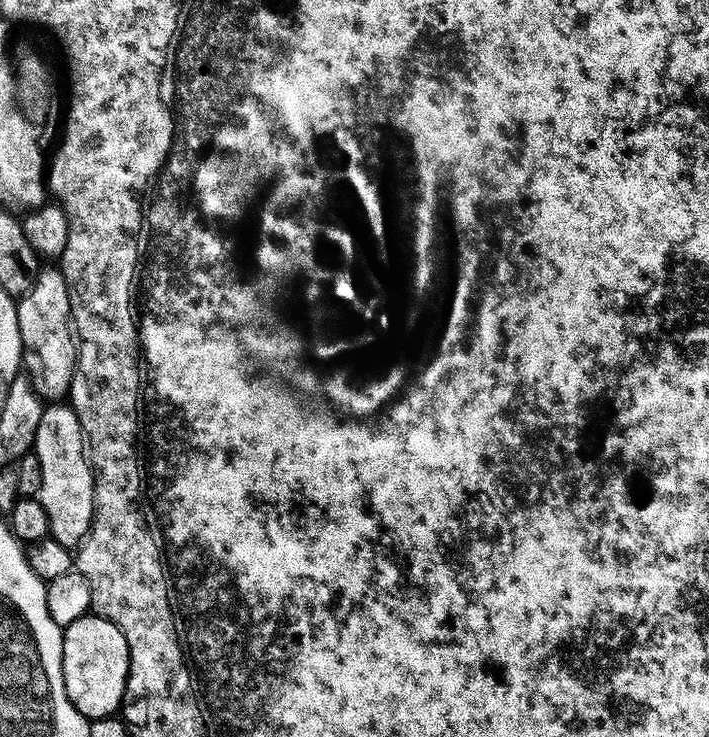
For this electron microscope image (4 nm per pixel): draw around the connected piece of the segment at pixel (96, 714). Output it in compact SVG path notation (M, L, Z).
M89 614L70 622L64 628L62 642L62 678L66 698L89 720L106 720L115 717L124 703L128 681L130 654L122 630L104 616Z

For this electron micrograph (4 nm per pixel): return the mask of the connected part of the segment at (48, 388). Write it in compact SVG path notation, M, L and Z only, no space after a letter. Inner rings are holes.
M41 267L34 286L25 296L19 297L16 313L23 369L31 378L41 400L63 401L72 391L78 340L72 326L70 290L66 286L66 278L59 267Z

